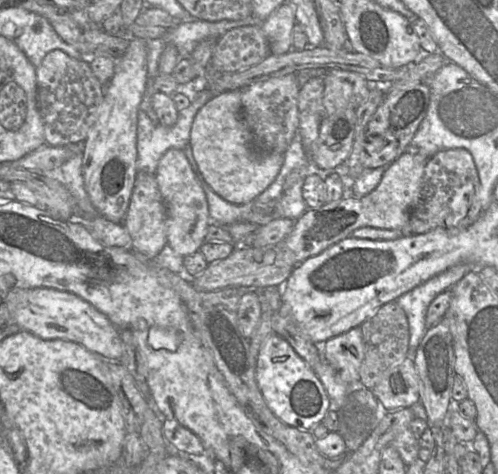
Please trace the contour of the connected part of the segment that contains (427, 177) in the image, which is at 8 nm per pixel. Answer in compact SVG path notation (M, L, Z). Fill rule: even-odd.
M463 148L441 150L426 162L420 198L401 233L424 234L435 228L461 231L475 223L482 214L480 179L473 156Z

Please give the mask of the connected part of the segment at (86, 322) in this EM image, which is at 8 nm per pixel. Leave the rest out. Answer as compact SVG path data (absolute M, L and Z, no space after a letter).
M49 288L11 289L1 295L7 306L10 323L43 340L66 340L78 343L107 361L119 361L124 353L120 330L94 306L77 295Z

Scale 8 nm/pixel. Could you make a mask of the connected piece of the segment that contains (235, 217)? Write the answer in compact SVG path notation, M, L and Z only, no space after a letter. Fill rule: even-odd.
M190 143L184 148L184 152L202 188L206 193L211 222L224 227L236 222L241 222L240 207L220 197L204 180L193 156Z

